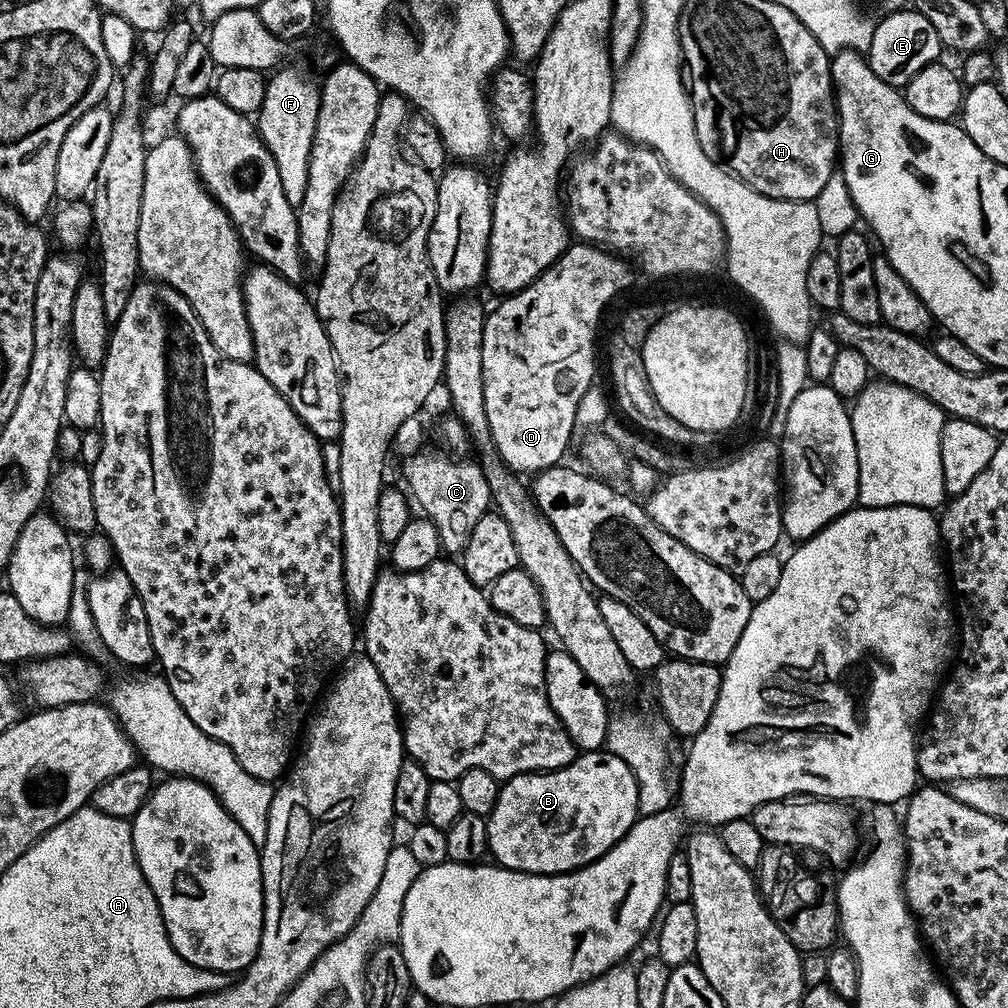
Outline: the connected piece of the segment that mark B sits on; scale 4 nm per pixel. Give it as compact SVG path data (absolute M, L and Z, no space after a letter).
M601 750L598 752L580 752L574 762L565 768L555 768L553 772L530 772L523 776L512 776L500 785L498 802L492 813L486 818L488 821L488 851L491 859L501 868L513 868L515 872L538 872L542 876L555 876L557 872L574 872L577 868L584 868L594 862L602 854L616 845L620 839L631 830L638 819L640 803L638 802L638 786L636 776L613 752Z

